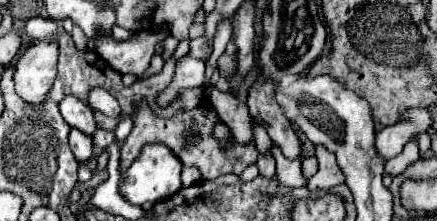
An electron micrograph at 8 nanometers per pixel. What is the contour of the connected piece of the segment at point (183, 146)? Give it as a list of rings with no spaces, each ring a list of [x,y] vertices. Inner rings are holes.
[[[146,99],[140,103],[138,115],[134,117],[134,129],[132,133],[126,137],[126,143],[120,151],[120,169],[126,169],[126,165],[130,165],[142,151],[142,147],[146,143],[162,143],[166,145],[184,165],[192,165],[198,167],[198,171],[202,173],[202,179],[214,179],[220,177],[222,173],[242,173],[250,163],[256,161],[258,157],[258,149],[254,145],[254,141],[250,141],[248,145],[238,143],[236,139],[228,139],[224,145],[214,137],[214,125],[218,125],[222,119],[218,117],[216,109],[206,103],[206,105],[198,105],[196,109],[190,111],[180,111],[170,119],[164,117],[156,117],[152,113],[152,109],[148,107]]]

